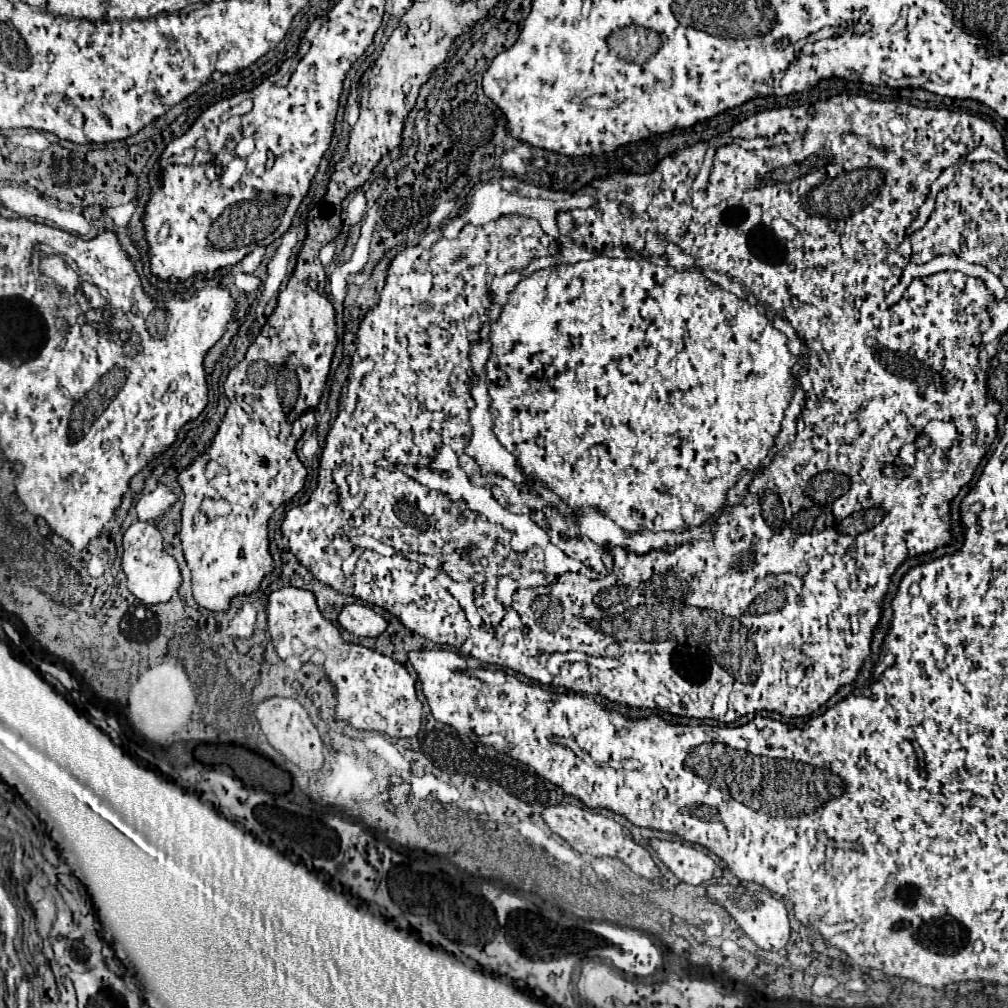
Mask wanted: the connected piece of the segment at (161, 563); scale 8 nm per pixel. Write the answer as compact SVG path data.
M137 521L137 523L133 523L125 531L125 535L123 535L123 559L121 559L121 565L123 565L123 571L127 575L129 591L137 599L147 603L147 605L169 601L171 595L179 589L179 583L181 583L179 567L177 567L175 559L165 553L163 537L161 537L159 529L155 525L151 525L151 523Z

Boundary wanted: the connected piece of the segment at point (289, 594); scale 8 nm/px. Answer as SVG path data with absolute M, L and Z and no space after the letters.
M301 589L273 591L267 601L267 623L271 641L281 659L299 657L301 663L307 663L313 651L325 651L325 675L337 693L337 719L349 723L355 729L379 731L389 737L417 735L423 711L415 695L415 681L407 669L377 651L345 643L338 627L319 611L313 594L301 593Z

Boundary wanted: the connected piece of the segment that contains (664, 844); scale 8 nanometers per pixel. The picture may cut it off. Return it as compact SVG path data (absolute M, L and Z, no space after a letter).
M651 837L649 847L657 853L661 863L673 871L673 875L689 885L705 885L715 877L715 861L711 855L681 841L667 841Z

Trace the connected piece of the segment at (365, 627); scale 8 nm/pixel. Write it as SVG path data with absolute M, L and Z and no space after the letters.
M345 605L337 615L339 625L357 637L377 637L385 631L387 621L367 605Z

